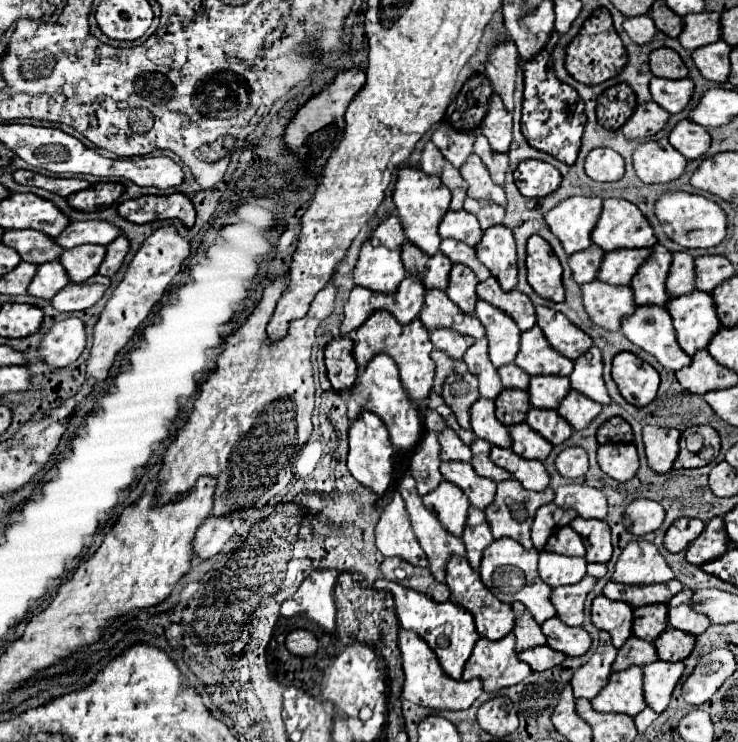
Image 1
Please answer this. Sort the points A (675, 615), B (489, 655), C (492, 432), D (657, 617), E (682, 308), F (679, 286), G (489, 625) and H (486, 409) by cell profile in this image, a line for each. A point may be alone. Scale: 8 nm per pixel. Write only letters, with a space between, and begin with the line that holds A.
A
B
C H
D
E
F
G

